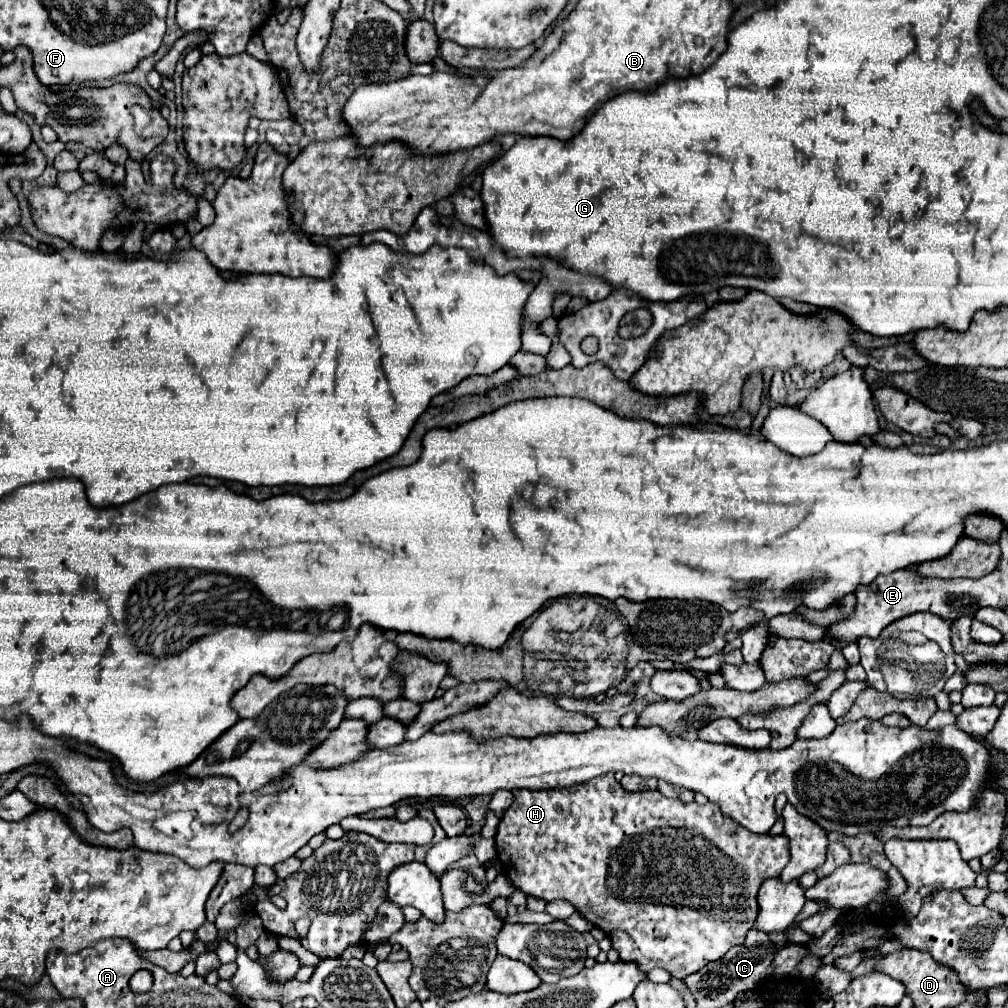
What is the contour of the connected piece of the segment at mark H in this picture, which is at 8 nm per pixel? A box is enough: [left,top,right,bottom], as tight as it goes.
[496,773,790,979]

